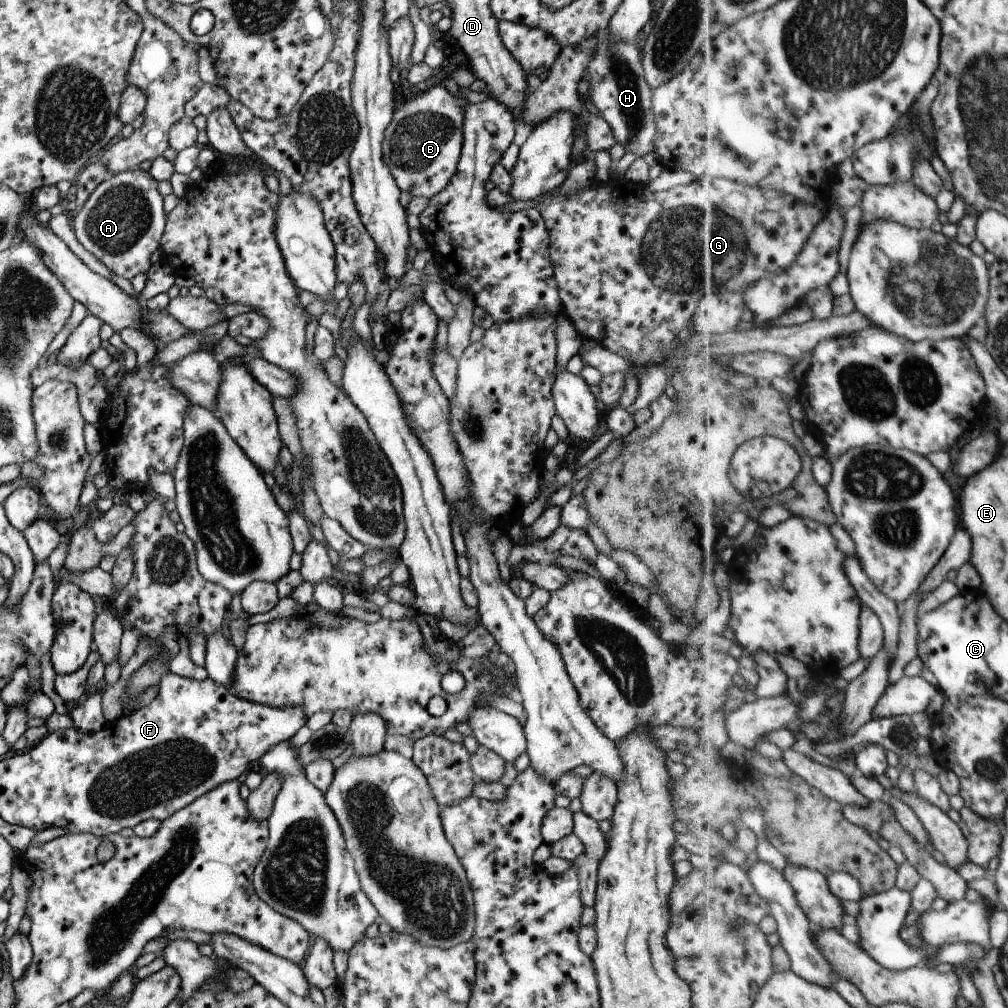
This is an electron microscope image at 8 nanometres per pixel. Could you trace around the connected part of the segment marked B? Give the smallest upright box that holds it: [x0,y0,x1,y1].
[381,85,463,198]

